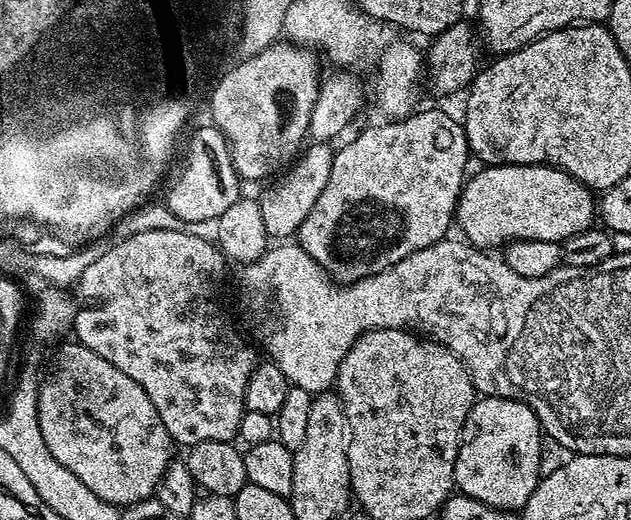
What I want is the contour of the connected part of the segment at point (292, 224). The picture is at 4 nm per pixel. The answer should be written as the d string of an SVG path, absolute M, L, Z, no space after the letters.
M313 141L297 155L297 158L268 185L258 201L262 210L262 222L266 226L269 237L276 240L286 240L299 231L302 221L309 215L310 210L326 188L330 178L330 168L333 167L335 154L333 145L328 142Z

